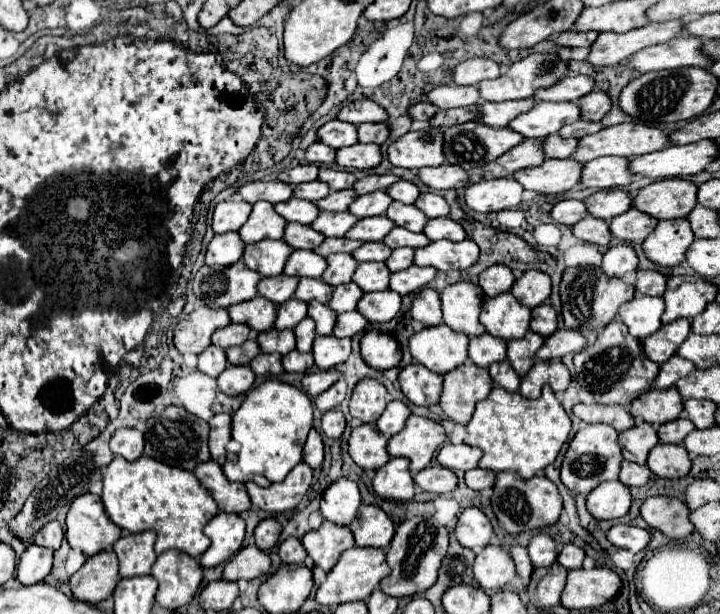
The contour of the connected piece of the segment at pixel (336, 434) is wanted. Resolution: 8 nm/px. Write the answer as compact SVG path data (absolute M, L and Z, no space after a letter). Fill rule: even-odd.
M330 410L322 416L322 432L328 438L340 438L344 434L344 428L346 428L346 420L340 410Z

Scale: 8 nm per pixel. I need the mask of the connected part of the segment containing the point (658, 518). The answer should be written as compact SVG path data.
M652 496L642 504L640 514L648 526L660 530L670 540L686 538L694 530L694 524L688 520L690 510L678 498Z

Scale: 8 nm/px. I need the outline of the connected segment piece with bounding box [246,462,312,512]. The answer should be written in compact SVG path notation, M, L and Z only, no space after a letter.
M300 462L290 470L286 480L270 484L268 488L262 488L254 482L248 482L248 494L252 498L252 504L266 512L284 512L294 510L300 500L304 498L306 490L312 482L312 468L306 462Z

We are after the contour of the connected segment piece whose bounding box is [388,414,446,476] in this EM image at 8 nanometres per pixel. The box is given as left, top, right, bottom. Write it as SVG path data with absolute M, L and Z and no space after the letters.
M412 414L404 430L388 440L388 454L408 458L410 472L414 476L416 472L420 472L430 464L434 452L444 444L444 440L446 432L442 424Z

